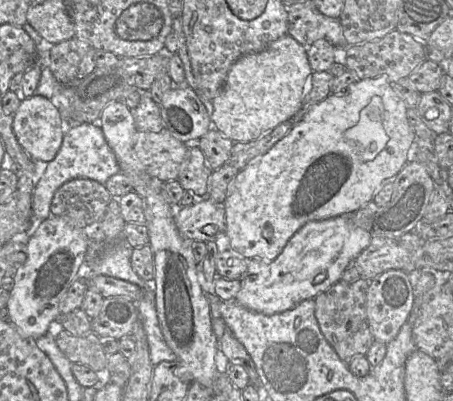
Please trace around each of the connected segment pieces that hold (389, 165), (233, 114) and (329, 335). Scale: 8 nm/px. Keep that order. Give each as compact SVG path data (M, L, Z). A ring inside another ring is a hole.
M386 76L376 78L358 79L350 84L342 92L331 93L325 99L314 104L306 113L305 117L297 123L282 139L275 143L266 153L251 160L241 169L230 184L227 196L223 202L225 210L226 229L225 233L230 240L230 248L245 258L252 260L274 260L283 250L288 240L306 223L310 221L326 220L343 214L350 214L372 201L375 193L390 178L396 177L407 164L409 147L416 140L416 134L411 128L407 116L407 105L398 95L393 84ZM374 107L382 109L381 119L375 121L370 118L370 112Z
M289 34L261 52L245 54L230 67L220 93L213 99L212 128L234 143L264 136L299 110L312 75L306 47Z
M370 280L338 281L315 297L315 316L320 330L340 359L348 363L353 357L365 355L374 338L366 313L366 293Z

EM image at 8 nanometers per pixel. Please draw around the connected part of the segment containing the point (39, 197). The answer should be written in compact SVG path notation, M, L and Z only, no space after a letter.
M91 123L68 125L57 154L36 177L32 195L34 219L43 221L51 216L50 205L54 193L65 182L76 178L87 178L105 185L106 181L119 171L116 156L109 147L99 125Z

